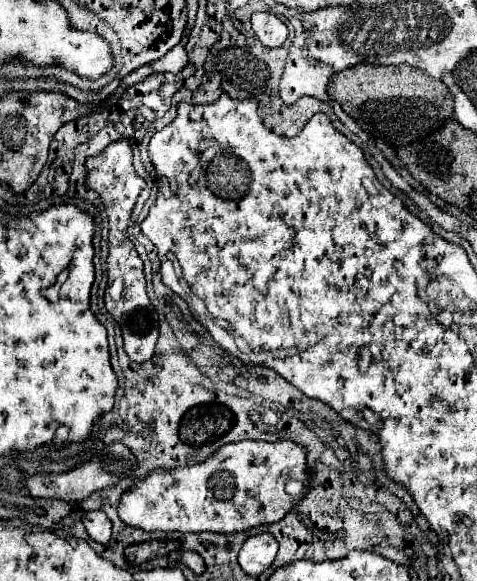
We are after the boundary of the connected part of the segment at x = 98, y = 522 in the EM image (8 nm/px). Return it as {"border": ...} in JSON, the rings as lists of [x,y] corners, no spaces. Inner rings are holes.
{"border":[[[91,510],[91,512],[85,512],[83,514],[83,526],[87,530],[87,534],[99,542],[99,544],[107,544],[111,540],[111,522],[109,518],[99,512],[99,510]]]}

